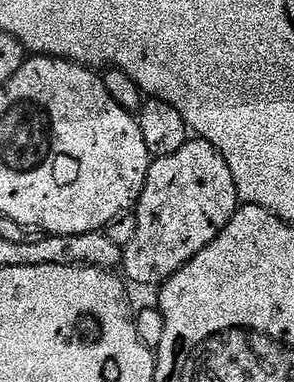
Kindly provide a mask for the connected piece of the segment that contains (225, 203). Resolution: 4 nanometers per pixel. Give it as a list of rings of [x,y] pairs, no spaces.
[[[190,138],[176,154],[155,159],[133,213],[136,234],[122,253],[120,268],[126,271],[125,279],[131,285],[165,284],[172,274],[192,262],[208,242],[216,239],[239,207],[232,170],[228,170],[228,162],[224,162],[220,150],[216,150],[212,142]]]

